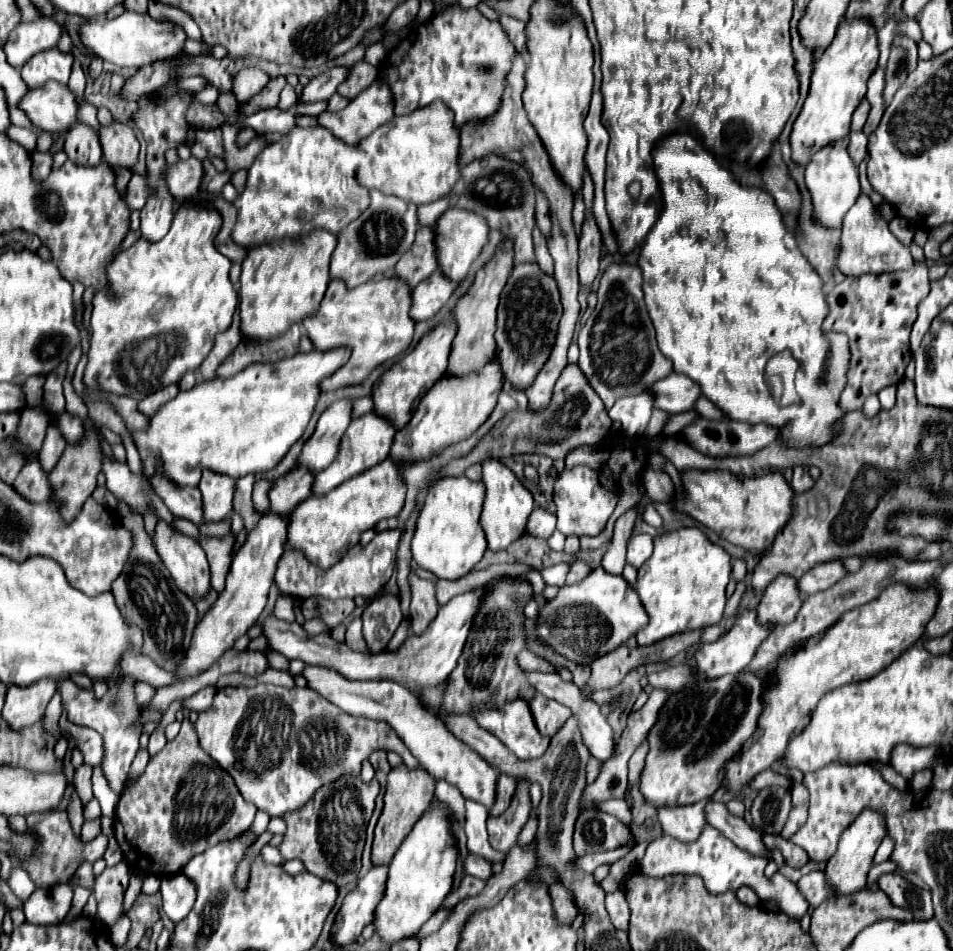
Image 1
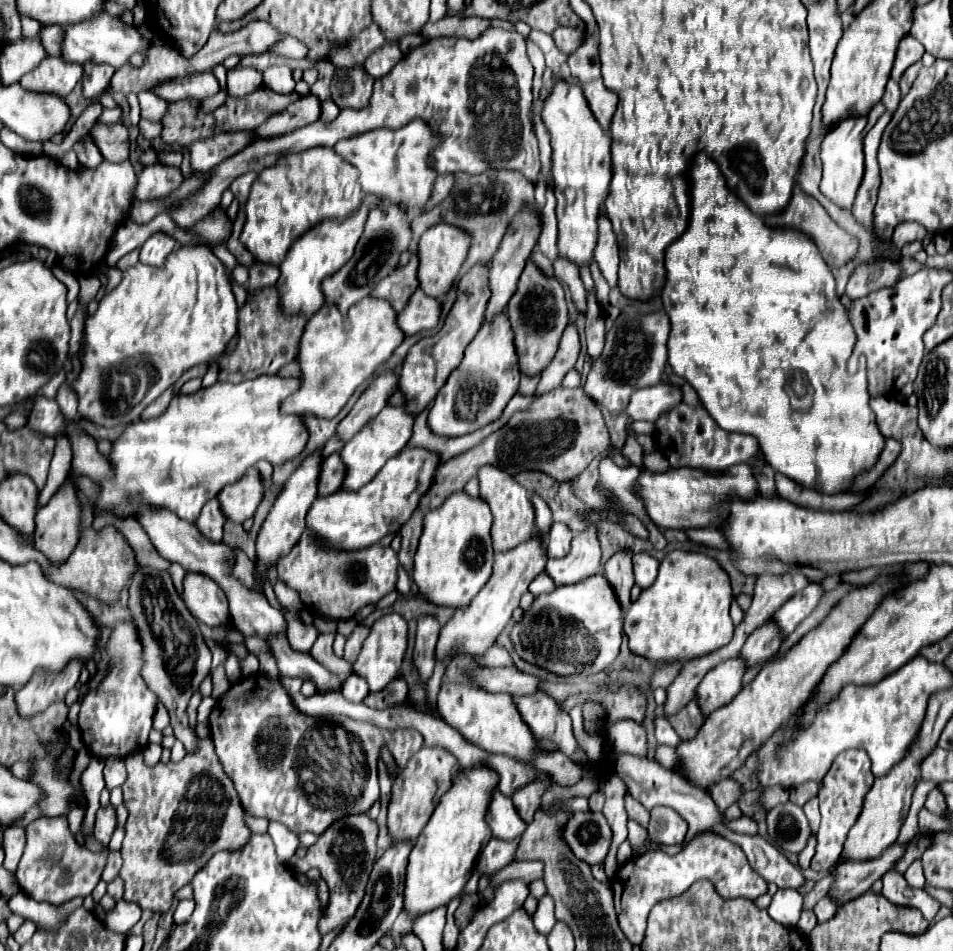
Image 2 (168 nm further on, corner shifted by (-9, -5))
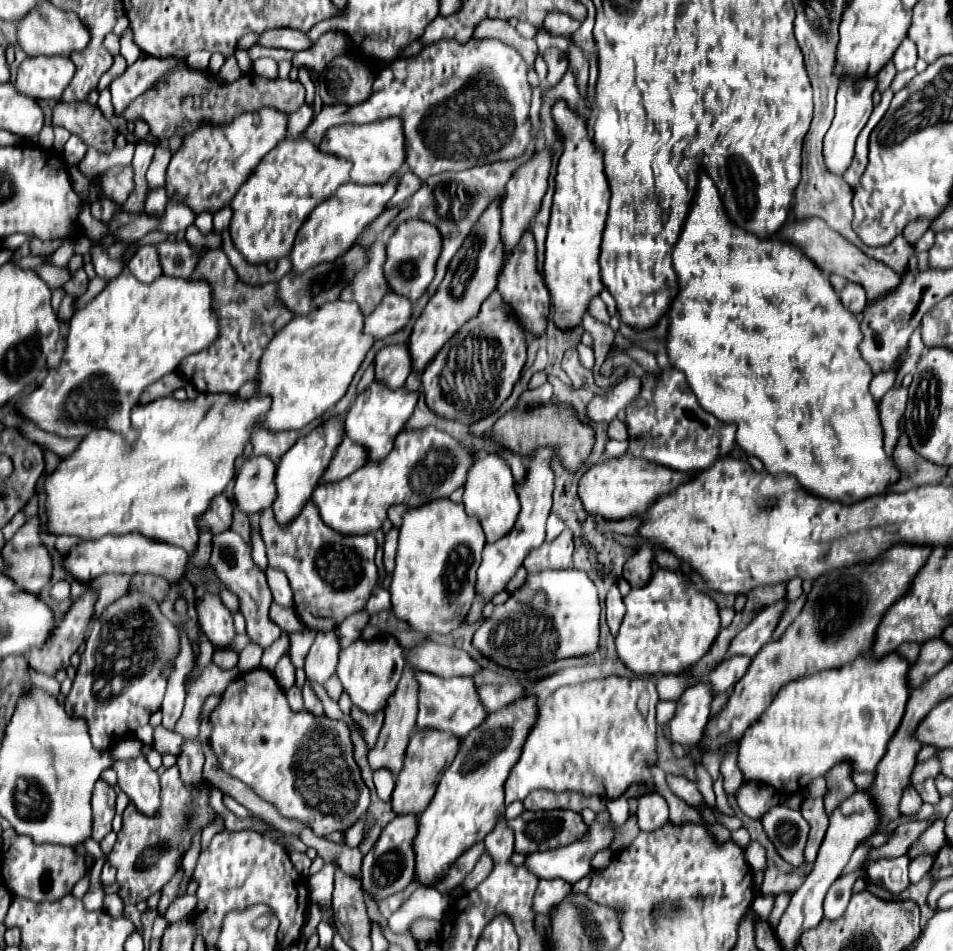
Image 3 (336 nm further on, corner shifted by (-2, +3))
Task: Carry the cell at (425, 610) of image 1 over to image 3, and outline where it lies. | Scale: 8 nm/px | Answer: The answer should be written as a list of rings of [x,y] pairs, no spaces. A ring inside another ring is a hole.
[[[407,666],[395,694],[389,698],[389,704],[385,708],[385,722],[379,732],[377,744],[369,750],[369,756],[367,756],[373,772],[381,770],[381,768],[387,768],[393,776],[397,776],[401,772],[405,750],[407,750],[409,738],[415,730],[415,718],[417,718],[417,682],[415,682],[415,670],[411,666]]]

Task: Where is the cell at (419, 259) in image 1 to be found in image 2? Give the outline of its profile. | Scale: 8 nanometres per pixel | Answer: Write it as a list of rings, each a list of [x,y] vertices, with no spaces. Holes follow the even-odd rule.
[[[414,254],[402,270],[394,270],[384,280],[380,280],[378,286],[372,290],[372,296],[386,298],[396,312],[404,310],[404,306],[408,304],[408,298],[420,286],[420,280],[416,280],[416,266],[418,266],[418,254]]]

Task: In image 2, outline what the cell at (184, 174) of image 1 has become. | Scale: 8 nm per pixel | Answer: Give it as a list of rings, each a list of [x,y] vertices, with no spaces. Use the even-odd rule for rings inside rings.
[[[150,164],[138,176],[138,186],[134,192],[136,200],[156,200],[172,194],[184,182],[184,174],[180,168]]]

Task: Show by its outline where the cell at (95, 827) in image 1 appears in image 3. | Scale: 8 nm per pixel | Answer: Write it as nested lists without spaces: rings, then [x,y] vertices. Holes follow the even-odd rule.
[[[97,780],[93,790],[93,840],[101,840],[111,832],[111,820],[115,816],[115,790],[105,782]]]

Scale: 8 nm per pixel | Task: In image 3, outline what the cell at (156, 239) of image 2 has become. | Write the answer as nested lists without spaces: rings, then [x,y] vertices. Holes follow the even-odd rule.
[[[143,246],[135,252],[135,256],[127,262],[129,272],[139,280],[139,282],[153,282],[157,280],[163,272],[161,272],[161,264],[159,264],[159,256],[157,250],[153,246]]]

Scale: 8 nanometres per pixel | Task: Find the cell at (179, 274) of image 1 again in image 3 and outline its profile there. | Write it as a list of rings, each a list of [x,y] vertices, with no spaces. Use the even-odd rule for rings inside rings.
[[[121,274],[119,278],[111,280],[111,282],[107,284],[107,288],[105,288],[101,294],[97,294],[91,302],[87,302],[83,308],[79,308],[79,310],[73,314],[73,318],[71,318],[71,322],[69,322],[67,350],[65,350],[65,354],[63,354],[61,364],[59,364],[55,370],[51,370],[51,372],[47,374],[47,378],[45,378],[31,394],[27,394],[25,398],[17,400],[15,412],[17,412],[21,418],[33,422],[37,428],[41,428],[41,430],[45,430],[45,432],[51,432],[51,434],[57,434],[57,436],[61,436],[61,438],[85,438],[85,436],[87,436],[91,430],[95,430],[95,428],[115,430],[115,432],[121,432],[121,434],[125,434],[127,438],[131,438],[133,428],[131,428],[129,416],[131,416],[131,408],[137,406],[141,392],[143,392],[149,384],[153,384],[153,382],[161,380],[165,374],[173,372],[173,370],[179,366],[179,362],[181,362],[183,358],[187,358],[189,354],[195,354],[195,352],[201,352],[201,350],[209,348],[211,342],[215,342],[215,338],[217,338],[217,316],[215,316],[213,310],[211,310],[211,288],[209,288],[207,282],[189,282],[189,280],[185,280],[185,278],[169,278],[169,276],[163,274],[163,276],[159,276],[155,282],[143,284],[143,282],[139,282],[137,278],[133,278],[131,274]]]

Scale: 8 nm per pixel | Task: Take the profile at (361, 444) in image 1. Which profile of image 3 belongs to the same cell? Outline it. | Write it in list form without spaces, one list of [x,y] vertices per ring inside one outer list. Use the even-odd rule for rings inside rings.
[[[373,380],[351,404],[351,408],[347,410],[345,416],[345,430],[347,436],[361,444],[367,452],[371,460],[381,460],[385,458],[391,450],[393,450],[393,442],[395,436],[405,428],[405,422],[409,420],[409,416],[415,410],[415,404],[419,400],[419,392],[409,392],[405,388],[397,388],[391,390],[389,386],[385,386],[381,380]]]

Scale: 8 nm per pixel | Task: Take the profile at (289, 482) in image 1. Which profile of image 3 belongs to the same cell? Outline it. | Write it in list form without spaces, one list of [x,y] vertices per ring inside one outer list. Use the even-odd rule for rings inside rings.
[[[345,438],[343,444],[339,446],[335,458],[331,460],[329,468],[325,470],[321,482],[341,480],[365,464],[367,464],[365,462],[365,450],[361,450],[361,446],[353,446],[353,442],[349,442],[349,438]]]

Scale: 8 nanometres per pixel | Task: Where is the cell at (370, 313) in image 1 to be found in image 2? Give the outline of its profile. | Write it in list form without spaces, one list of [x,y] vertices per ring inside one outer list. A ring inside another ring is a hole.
[[[364,298],[360,300],[356,306],[350,306],[344,314],[340,314],[340,310],[336,310],[336,306],[326,304],[322,306],[306,324],[306,330],[302,334],[300,340],[300,352],[298,352],[298,360],[302,366],[302,386],[288,398],[282,402],[282,410],[288,414],[298,414],[298,416],[320,416],[320,418],[334,418],[340,408],[348,402],[348,398],[354,394],[354,390],[364,384],[374,370],[384,364],[392,352],[404,342],[404,332],[400,330],[400,326],[396,324],[398,312],[392,310],[392,306],[388,306],[388,302],[384,302],[384,298]]]

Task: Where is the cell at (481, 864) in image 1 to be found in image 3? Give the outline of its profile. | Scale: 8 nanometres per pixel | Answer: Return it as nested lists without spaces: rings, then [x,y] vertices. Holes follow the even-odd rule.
[[[595,820],[583,838],[579,838],[577,842],[569,844],[569,846],[561,846],[561,848],[555,848],[555,850],[547,850],[547,852],[539,852],[539,854],[529,854],[527,856],[527,868],[537,876],[537,878],[547,878],[547,880],[553,880],[553,878],[563,878],[565,882],[569,884],[575,884],[579,882],[583,876],[587,876],[591,872],[591,858],[599,852],[599,850],[605,850],[605,848],[611,848],[611,844],[615,842],[615,824],[609,822],[607,826],[603,826],[599,820]]]

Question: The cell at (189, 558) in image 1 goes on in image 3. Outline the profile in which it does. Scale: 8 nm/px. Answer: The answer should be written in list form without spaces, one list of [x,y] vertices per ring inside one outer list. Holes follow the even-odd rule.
[[[207,594],[197,604],[197,614],[199,614],[201,630],[205,632],[205,636],[211,640],[211,644],[215,648],[225,650],[225,648],[233,646],[233,640],[235,640],[233,618],[219,596]]]

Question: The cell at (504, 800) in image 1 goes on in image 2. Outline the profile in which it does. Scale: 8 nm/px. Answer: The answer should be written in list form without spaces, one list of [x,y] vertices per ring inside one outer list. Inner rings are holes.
[[[534,782],[524,786],[524,790],[516,790],[516,794],[512,796],[516,812],[520,814],[520,818],[530,824],[534,812],[540,808],[540,796],[546,790],[546,786],[542,782]]]

